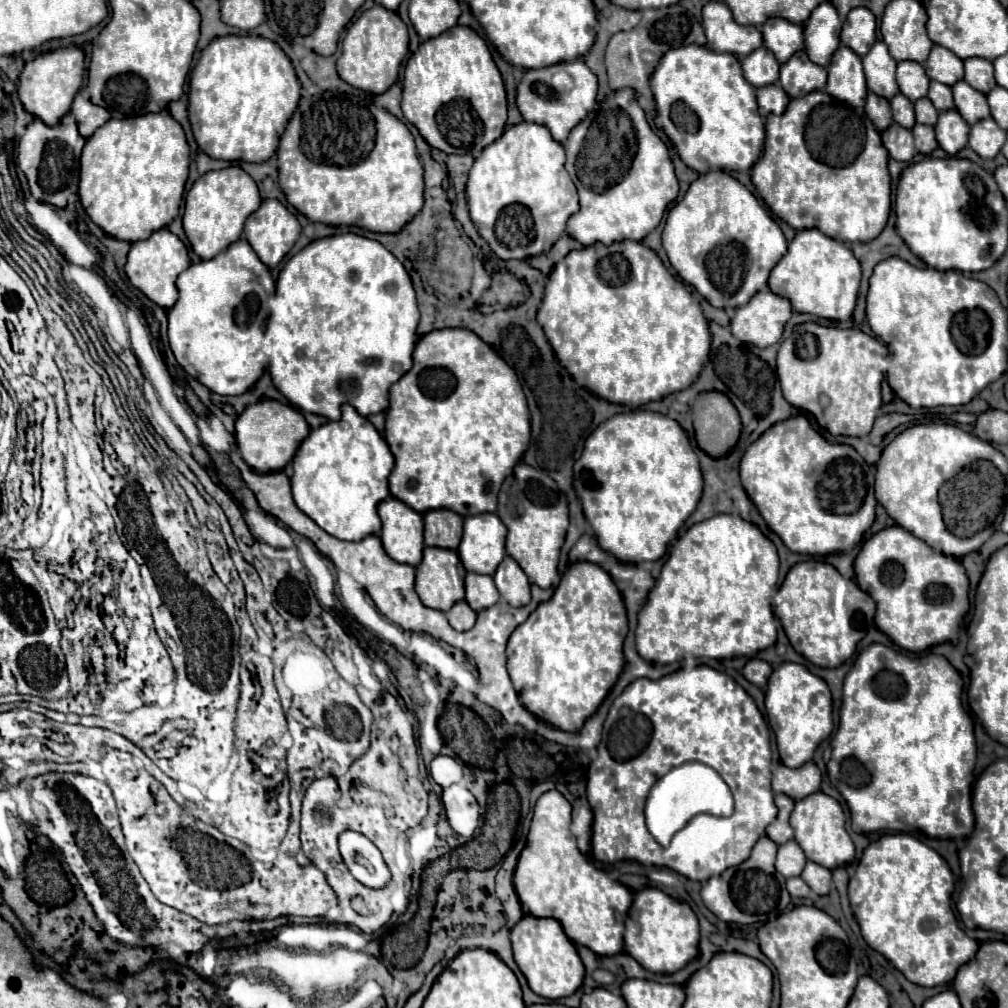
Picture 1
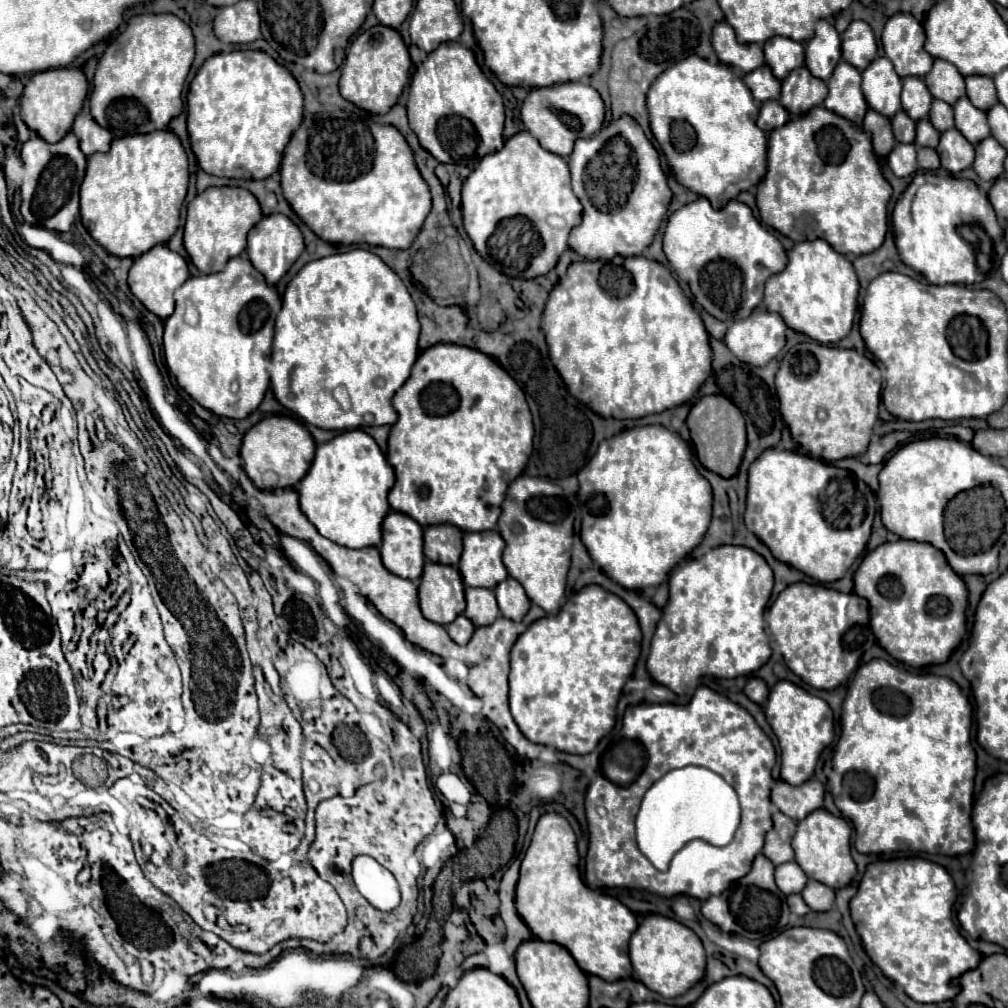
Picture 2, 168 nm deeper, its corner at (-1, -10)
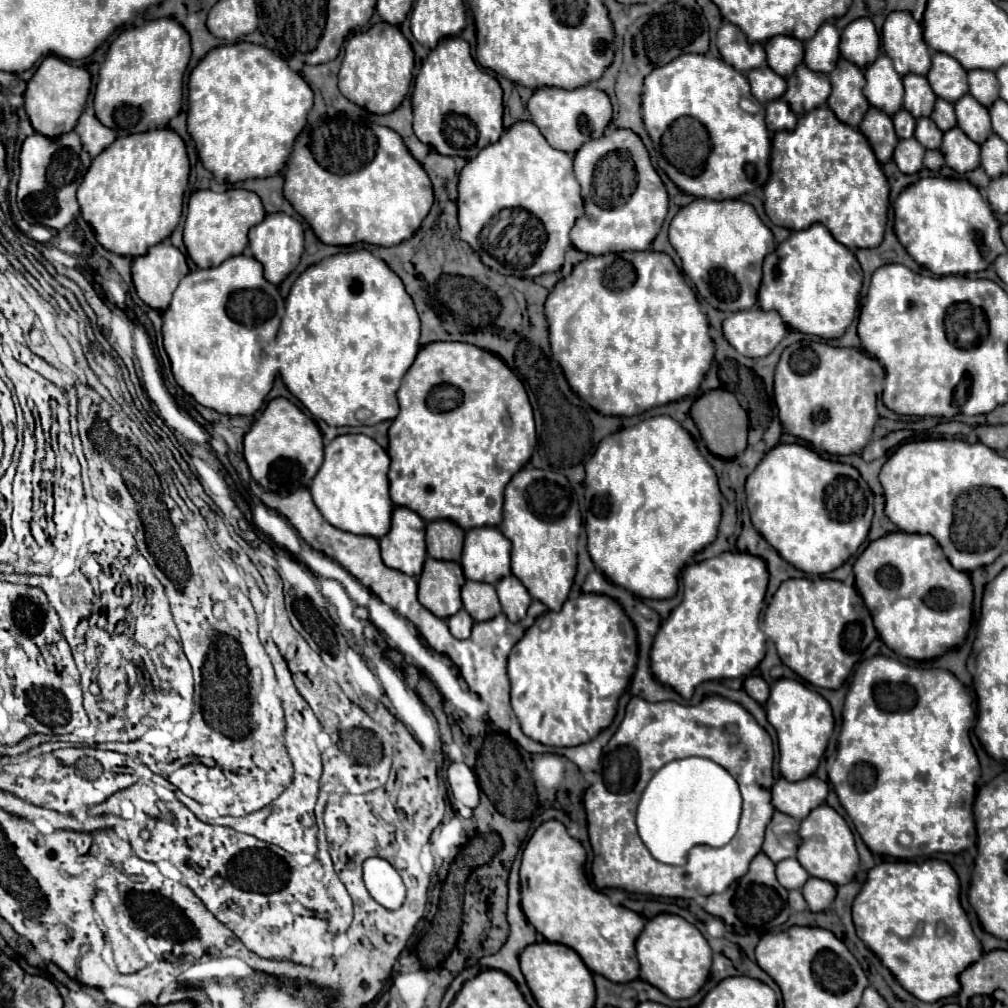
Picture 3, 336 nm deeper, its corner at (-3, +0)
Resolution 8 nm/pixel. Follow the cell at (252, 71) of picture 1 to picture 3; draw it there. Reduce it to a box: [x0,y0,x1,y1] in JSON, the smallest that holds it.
[187,42,313,182]

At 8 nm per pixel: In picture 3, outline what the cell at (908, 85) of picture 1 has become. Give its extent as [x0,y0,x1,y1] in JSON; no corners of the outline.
[903,74,937,118]

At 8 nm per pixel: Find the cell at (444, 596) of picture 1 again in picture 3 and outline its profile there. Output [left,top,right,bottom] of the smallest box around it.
[419,558,463,618]

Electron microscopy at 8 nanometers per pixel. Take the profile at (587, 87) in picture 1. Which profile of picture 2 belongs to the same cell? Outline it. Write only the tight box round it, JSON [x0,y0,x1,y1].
[521,82,605,158]

